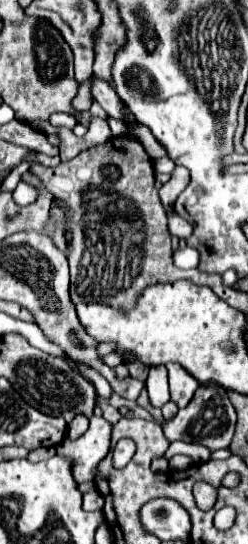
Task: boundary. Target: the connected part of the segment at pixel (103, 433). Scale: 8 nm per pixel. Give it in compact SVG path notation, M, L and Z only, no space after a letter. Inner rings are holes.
M93 416L87 432L81 438L77 438L75 442L63 440L55 448L57 454L67 454L69 458L75 460L75 480L77 482L95 480L97 468L111 448L111 428L113 426L105 418Z

